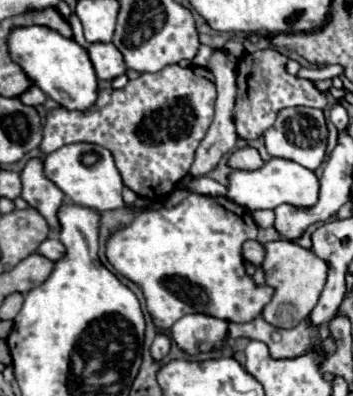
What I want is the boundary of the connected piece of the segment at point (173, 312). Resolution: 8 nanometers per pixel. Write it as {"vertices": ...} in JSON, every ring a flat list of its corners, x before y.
{"vertices":[[189,194,173,208,137,212,129,226,111,232,105,244,105,254,119,274,141,288,147,310,159,330,169,330,175,320,191,312,207,312,209,316,219,316,233,322,251,322,259,316,263,304,271,300,271,288,255,286,253,278,249,278,245,272,241,253,243,243,249,238,257,238,257,224,253,222,249,210,225,196,213,198]]}

